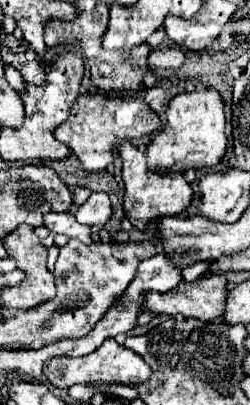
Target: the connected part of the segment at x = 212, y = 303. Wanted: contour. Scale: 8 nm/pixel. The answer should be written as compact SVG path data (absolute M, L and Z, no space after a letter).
M203 275L193 283L181 281L177 289L167 293L149 293L145 297L145 311L213 321L223 317L227 293L227 279L223 275Z

